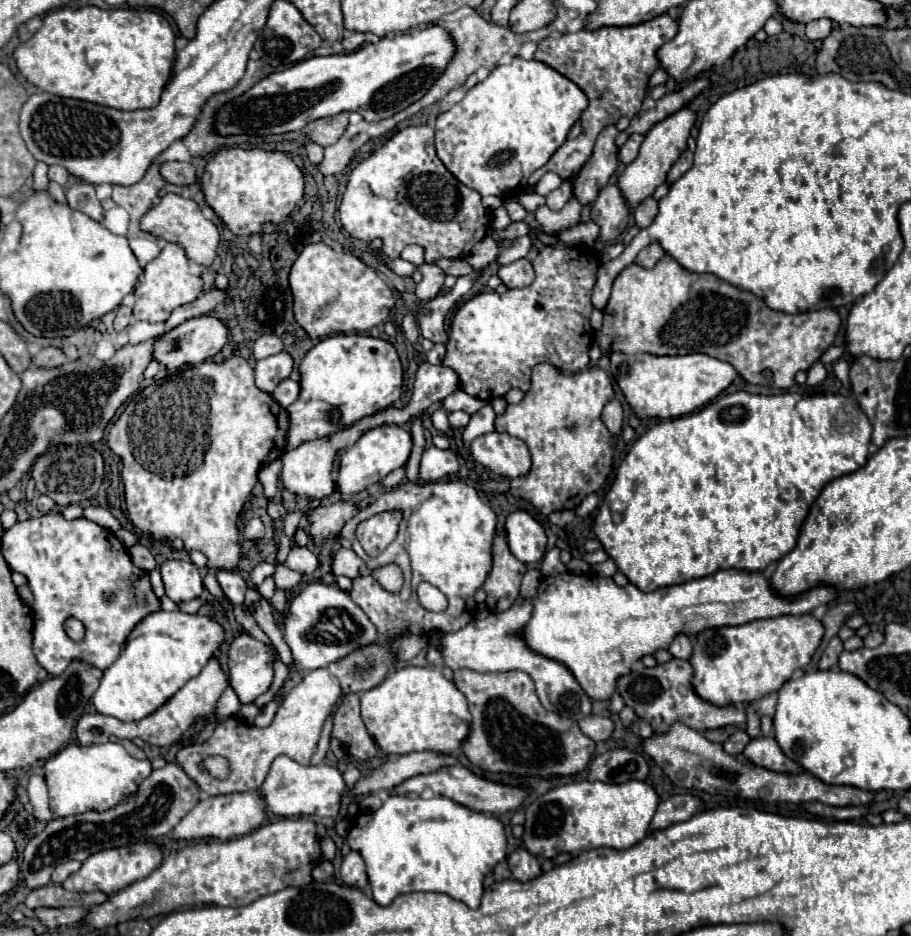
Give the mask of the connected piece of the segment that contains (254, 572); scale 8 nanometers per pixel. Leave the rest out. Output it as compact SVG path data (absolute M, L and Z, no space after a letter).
M261 562L261 564L257 564L257 566L253 566L251 568L251 572L249 572L249 584L251 586L259 586L267 576L271 576L275 572L275 564L269 564L269 562Z

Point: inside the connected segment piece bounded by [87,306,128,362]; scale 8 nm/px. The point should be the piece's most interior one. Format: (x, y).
(107, 339)

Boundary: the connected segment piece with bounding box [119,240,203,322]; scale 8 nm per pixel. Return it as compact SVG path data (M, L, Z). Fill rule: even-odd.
M165 240L163 242L166 244L165 248L163 247L161 250L161 254L143 268L141 282L137 286L135 284L133 290L129 294L125 294L125 298L119 304L119 306L131 308L133 322L142 320L145 322L165 322L177 306L193 302L203 290L203 280L189 272L189 260L187 260L185 250L177 244L167 244L171 242Z

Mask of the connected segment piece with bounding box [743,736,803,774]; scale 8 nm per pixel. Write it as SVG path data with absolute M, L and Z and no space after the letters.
M759 736L759 738L753 738L749 740L749 744L745 746L743 754L757 766L763 766L771 772L783 772L783 774L801 774L803 768L789 760L779 744L775 742L775 738L765 738L765 736Z

